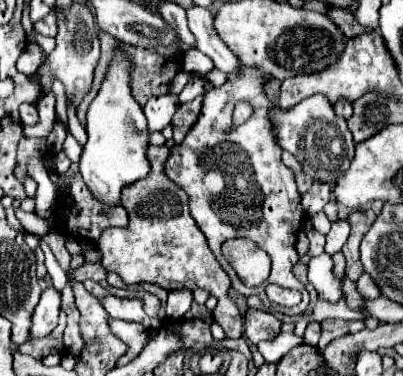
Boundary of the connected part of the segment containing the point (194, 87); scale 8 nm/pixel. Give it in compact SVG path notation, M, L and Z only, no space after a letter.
M191 79L185 89L179 93L179 103L187 103L193 101L197 95L203 93L203 81L201 79Z

